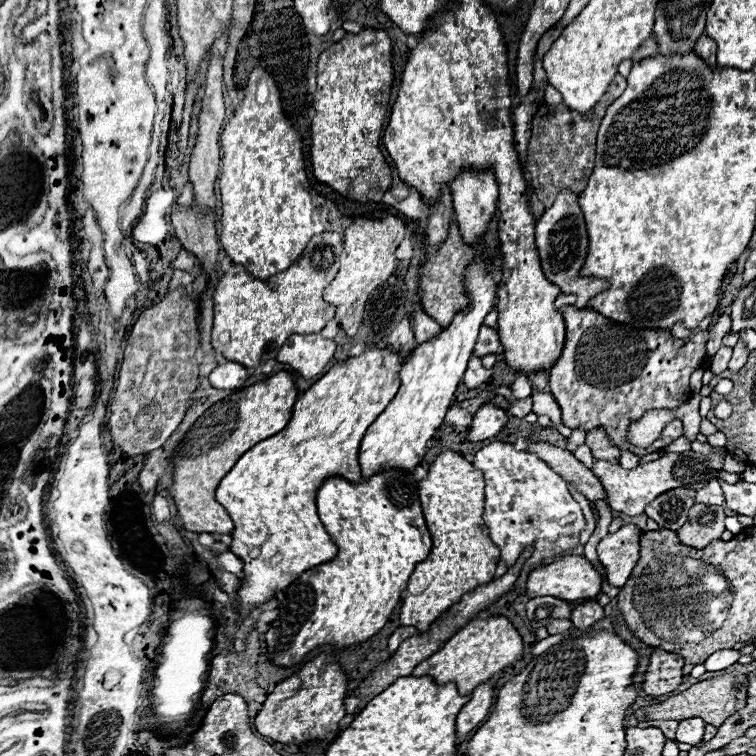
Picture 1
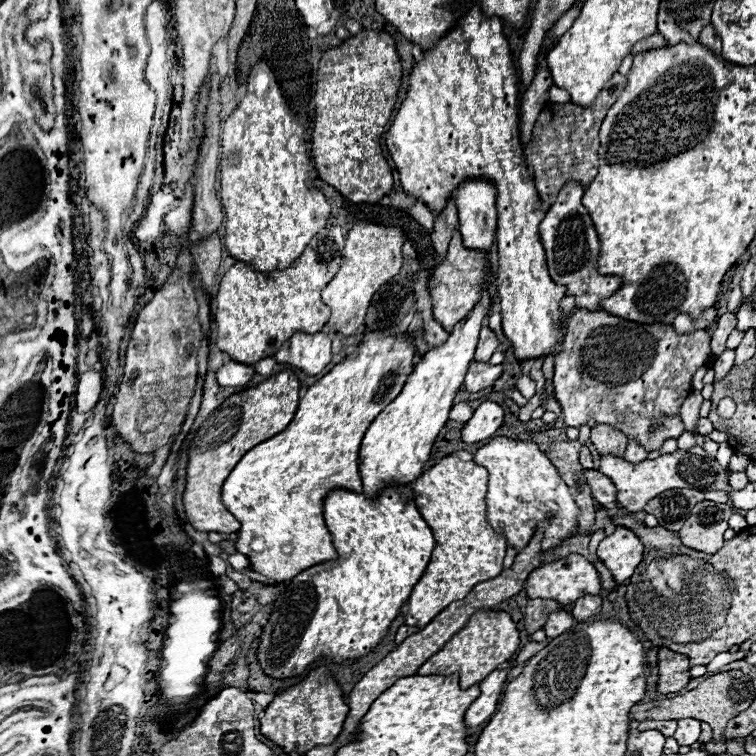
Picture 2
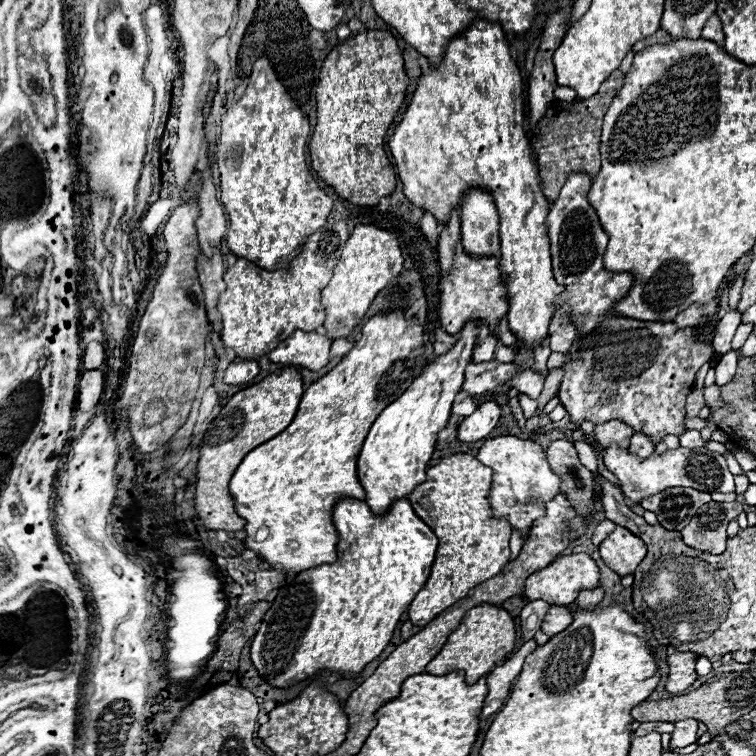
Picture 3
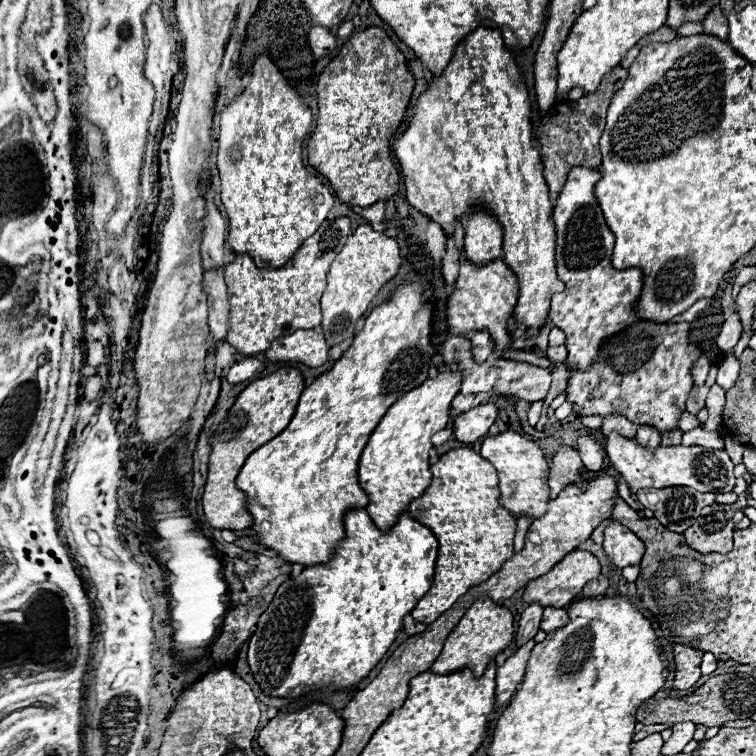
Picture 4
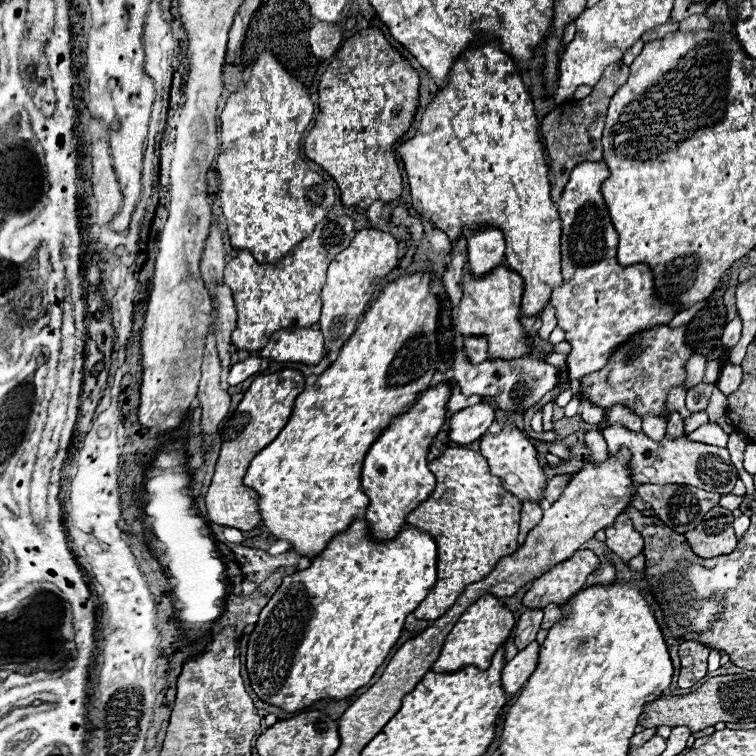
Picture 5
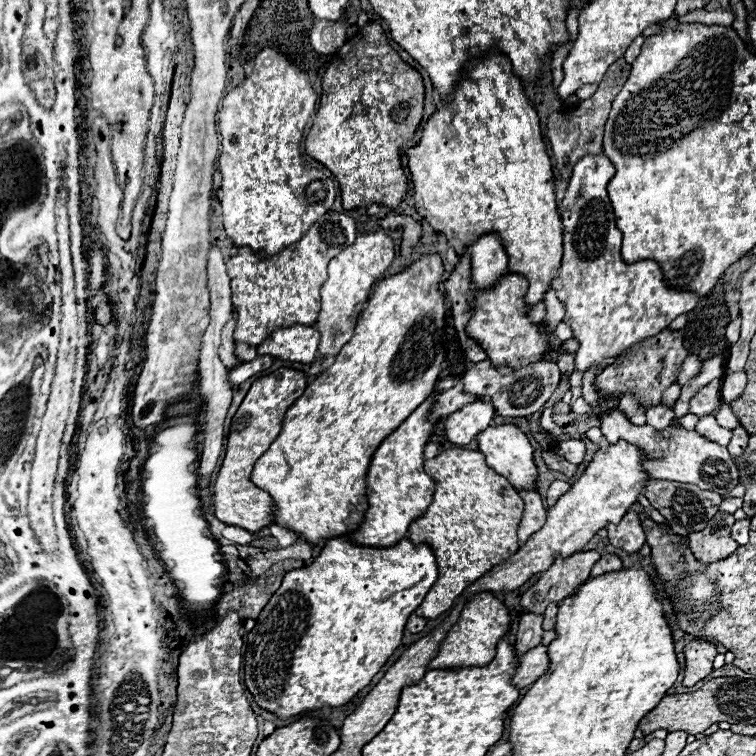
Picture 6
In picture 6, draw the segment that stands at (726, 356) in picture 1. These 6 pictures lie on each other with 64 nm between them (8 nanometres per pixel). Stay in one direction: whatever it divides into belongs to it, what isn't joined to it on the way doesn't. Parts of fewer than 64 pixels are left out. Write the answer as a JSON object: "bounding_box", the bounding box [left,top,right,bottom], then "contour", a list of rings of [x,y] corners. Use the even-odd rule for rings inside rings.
{"bounding_box":[720,370,746,402],"contour":[[[726,370],[724,380],[722,380],[722,390],[720,390],[720,396],[724,398],[724,402],[732,402],[740,392],[744,392],[744,384],[746,384],[744,370],[740,372]]]}

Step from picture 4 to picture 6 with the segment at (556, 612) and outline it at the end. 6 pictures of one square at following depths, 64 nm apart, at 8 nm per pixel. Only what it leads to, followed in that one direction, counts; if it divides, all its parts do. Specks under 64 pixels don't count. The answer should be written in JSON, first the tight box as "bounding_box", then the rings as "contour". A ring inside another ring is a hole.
{"bounding_box":[542,604,558,630],"contour":[[[548,604],[548,608],[546,608],[546,612],[544,612],[544,624],[542,624],[542,628],[544,630],[552,630],[554,628],[554,624],[556,624],[556,612],[558,612],[558,604]]]}

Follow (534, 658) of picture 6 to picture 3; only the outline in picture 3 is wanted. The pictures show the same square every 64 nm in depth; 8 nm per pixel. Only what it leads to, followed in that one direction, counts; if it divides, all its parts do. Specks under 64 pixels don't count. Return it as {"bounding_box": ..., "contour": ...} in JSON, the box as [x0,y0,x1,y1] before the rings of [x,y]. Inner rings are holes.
{"bounding_box":[478,640,538,720],"contour":[[[534,640],[524,642],[524,646],[522,646],[518,652],[514,652],[502,666],[496,666],[496,668],[488,674],[488,696],[486,696],[486,700],[484,700],[484,704],[482,704],[482,710],[478,712],[478,714],[480,714],[480,720],[488,718],[490,714],[496,714],[496,712],[502,708],[504,700],[506,700],[508,694],[510,694],[512,680],[520,674],[522,666],[524,666],[524,658],[526,658],[528,654],[532,654],[532,652],[536,650],[536,646],[538,646],[538,644],[536,644]]]}

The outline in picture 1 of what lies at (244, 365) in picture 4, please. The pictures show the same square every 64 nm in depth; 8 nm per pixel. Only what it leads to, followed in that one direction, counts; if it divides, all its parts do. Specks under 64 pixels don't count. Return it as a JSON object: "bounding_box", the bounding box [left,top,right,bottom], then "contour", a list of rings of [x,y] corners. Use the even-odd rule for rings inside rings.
{"bounding_box":[208,362,250,390],"contour":[[[226,362],[226,364],[218,364],[210,372],[208,380],[218,390],[234,390],[234,388],[240,388],[248,376],[250,376],[250,370],[246,370],[244,366],[234,364],[234,362]]]}

